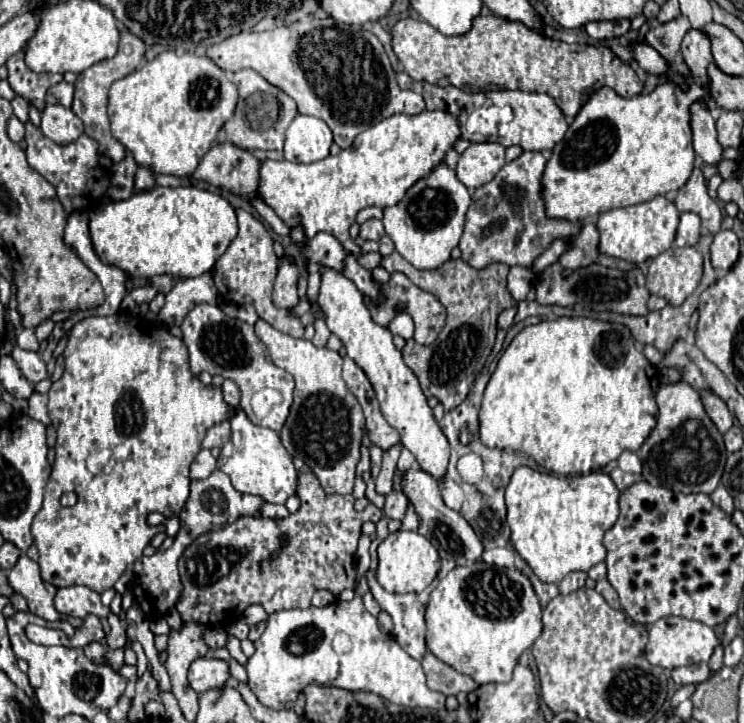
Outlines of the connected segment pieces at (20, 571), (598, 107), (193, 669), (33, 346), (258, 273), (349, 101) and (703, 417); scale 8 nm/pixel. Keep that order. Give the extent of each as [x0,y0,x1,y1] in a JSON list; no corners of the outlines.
[[9,555,69,621],[541,29,713,221],[187,657,229,693],[17,329,39,351],[211,209,305,337],[207,17,425,149],[637,381,727,493]]

